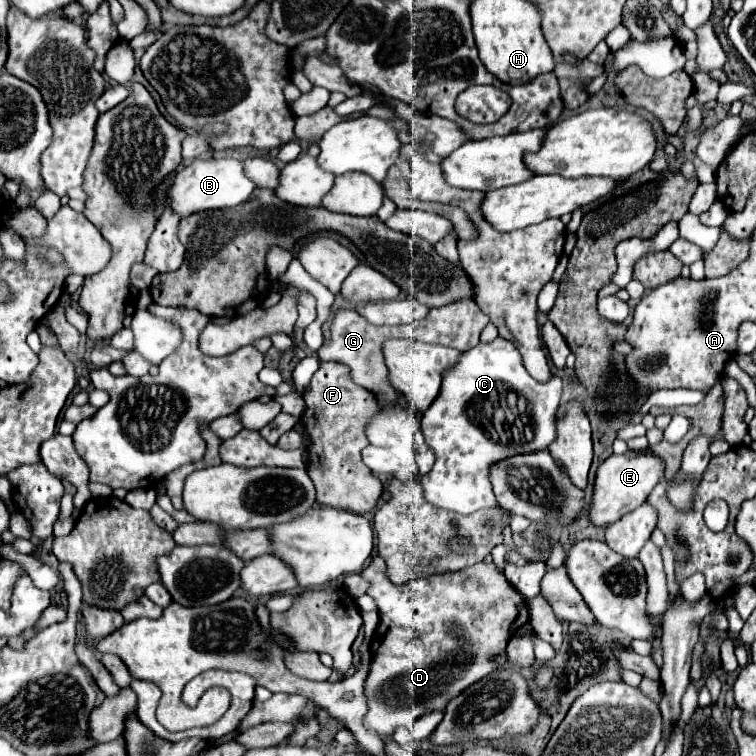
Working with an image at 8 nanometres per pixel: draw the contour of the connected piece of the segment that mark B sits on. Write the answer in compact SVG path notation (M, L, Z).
M210 157L210 159L194 159L188 167L178 171L174 175L172 187L166 195L170 195L172 209L180 215L192 215L206 209L228 209L244 203L252 191L256 189L256 183L244 173L244 161L234 157Z

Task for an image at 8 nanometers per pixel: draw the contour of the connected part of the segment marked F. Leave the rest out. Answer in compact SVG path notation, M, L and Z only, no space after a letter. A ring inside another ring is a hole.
M336 361L320 363L310 387L312 391L304 395L306 411L300 421L312 437L312 445L308 449L308 475L318 491L318 503L352 513L368 513L376 507L382 493L380 479L368 467L364 467L360 459L362 449L368 445L364 425L366 419L374 415L374 395L358 387L350 379L348 367Z

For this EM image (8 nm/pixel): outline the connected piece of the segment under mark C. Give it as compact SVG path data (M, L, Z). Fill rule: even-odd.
M496 337L494 341L490 343L478 343L476 347L472 347L470 351L462 353L462 359L458 361L458 367L446 371L446 379L442 381L442 395L438 395L438 399L434 401L434 405L430 405L430 409L424 413L422 417L422 433L426 437L426 443L428 447L434 451L436 455L436 463L432 467L430 473L422 475L420 483L424 487L424 495L426 499L440 507L440 509L448 509L448 511L456 511L456 513L462 513L462 515L470 515L478 509L486 509L486 507L494 507L496 505L496 499L494 499L494 493L492 493L492 483L490 483L490 471L496 463L504 461L504 459L510 459L514 455L526 455L526 453L536 453L536 451L544 451L550 447L550 443L556 439L556 411L558 411L558 405L560 405L560 395L562 395L562 379L552 375L548 381L536 381L524 367L524 361L518 353L518 349L514 347L514 343L510 343L508 339L504 337Z

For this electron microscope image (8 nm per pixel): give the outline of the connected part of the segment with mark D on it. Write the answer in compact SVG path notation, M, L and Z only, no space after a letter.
M377 555L368 569L362 571L368 581L368 595L376 601L380 613L380 625L372 637L372 667L366 681L368 713L364 723L380 737L390 737L398 725L412 725L420 715L428 711L444 711L446 703L464 691L470 683L476 683L490 671L494 663L488 659L500 653L520 625L528 623L526 599L508 583L508 579L496 569L494 563L476 563L472 567L436 573L414 579L402 587L392 585L386 576L384 560Z

